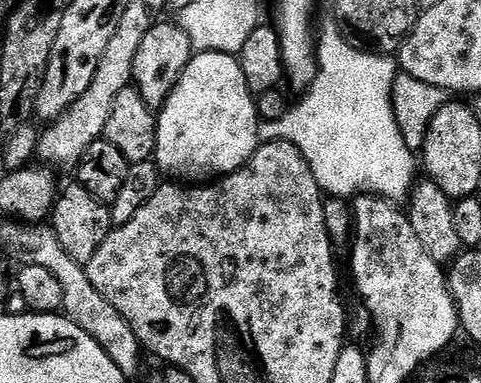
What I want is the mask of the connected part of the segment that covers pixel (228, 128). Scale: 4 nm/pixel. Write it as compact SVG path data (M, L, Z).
M202 51L194 54L189 64L185 67L184 73L179 77L171 97L165 102L157 115L157 154L155 162L160 169L162 176L168 177L173 181L213 181L222 175L230 175L239 170L245 162L256 153L259 146L259 116L257 114L257 105L254 92L249 90L247 77L241 68L241 61L237 55L224 55L218 51Z

